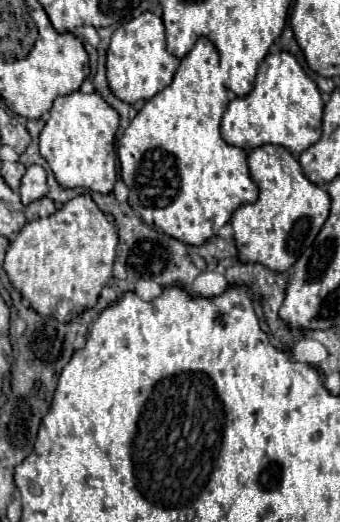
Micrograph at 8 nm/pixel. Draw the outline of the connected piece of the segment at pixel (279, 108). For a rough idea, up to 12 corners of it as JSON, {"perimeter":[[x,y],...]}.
{"perimeter":[[289,51],[269,53],[255,87],[221,121],[229,145],[321,137],[323,99]]}

